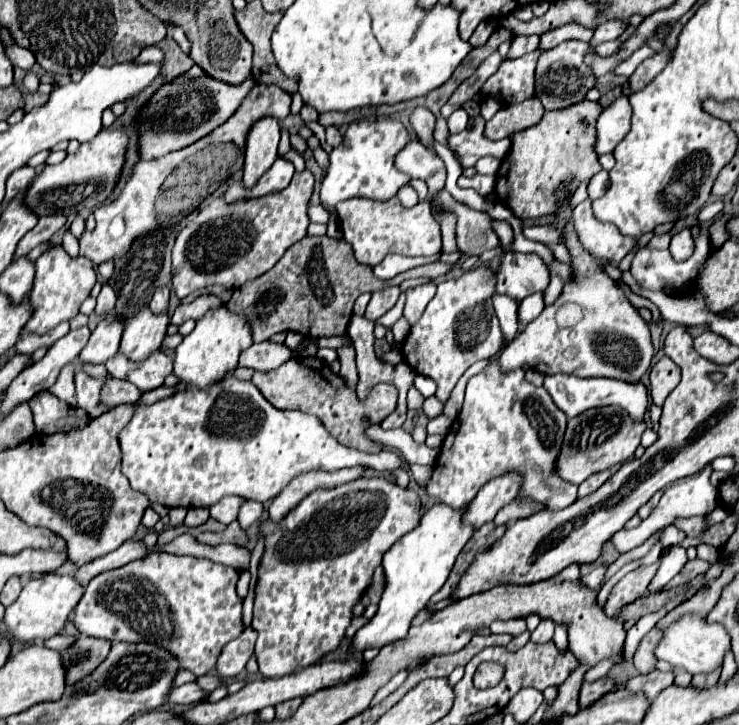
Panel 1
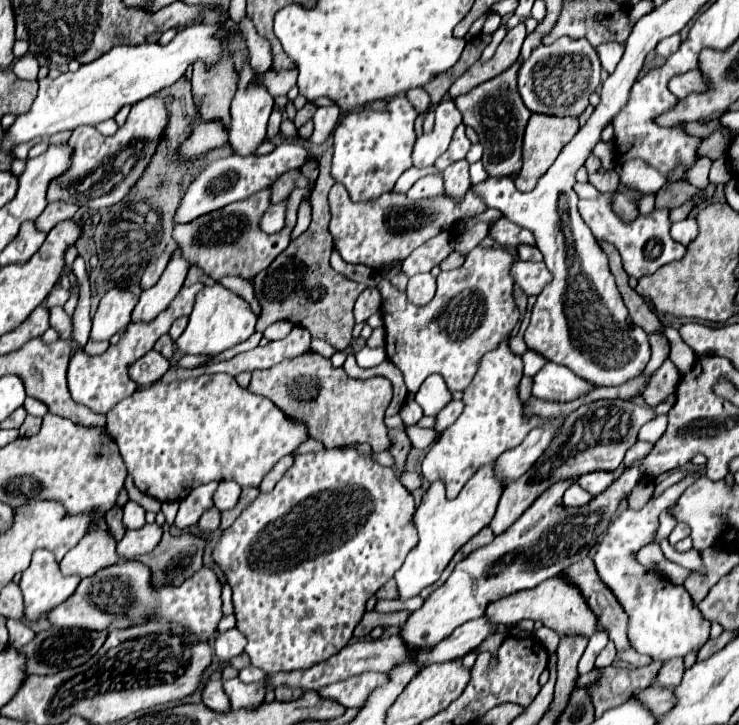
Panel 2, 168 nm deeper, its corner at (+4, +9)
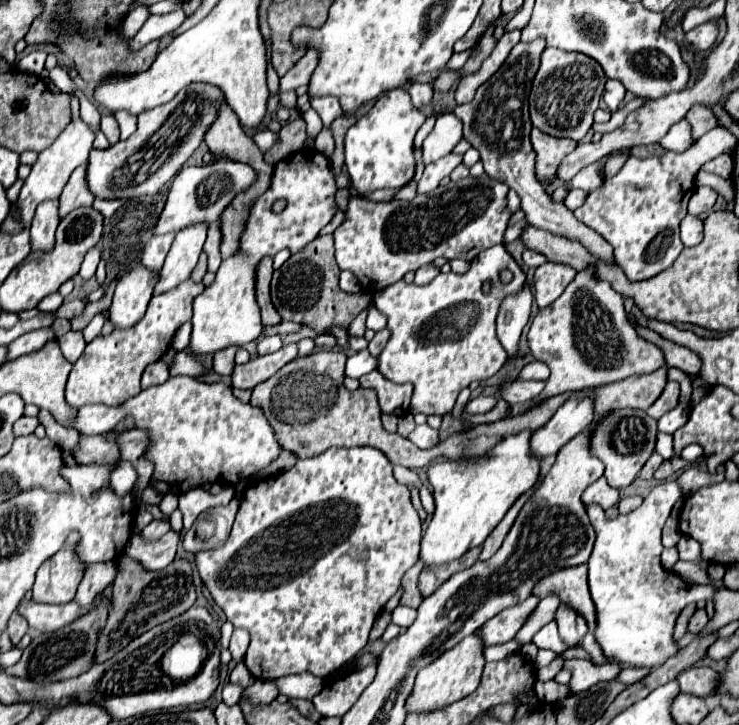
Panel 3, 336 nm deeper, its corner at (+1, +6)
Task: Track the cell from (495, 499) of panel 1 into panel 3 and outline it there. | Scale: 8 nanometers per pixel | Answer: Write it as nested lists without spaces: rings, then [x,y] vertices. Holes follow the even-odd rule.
[[[583,393],[583,397],[569,397],[547,425],[537,429],[531,437],[531,451],[535,457],[545,459],[557,455],[559,449],[581,433],[593,421],[593,397]]]

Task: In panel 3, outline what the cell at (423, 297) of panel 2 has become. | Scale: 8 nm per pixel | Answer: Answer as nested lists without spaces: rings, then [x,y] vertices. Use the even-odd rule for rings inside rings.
[[[433,263],[423,265],[423,267],[417,269],[417,273],[415,273],[415,283],[417,283],[417,285],[427,285],[427,283],[431,283],[439,273],[441,273],[441,269],[435,267]]]

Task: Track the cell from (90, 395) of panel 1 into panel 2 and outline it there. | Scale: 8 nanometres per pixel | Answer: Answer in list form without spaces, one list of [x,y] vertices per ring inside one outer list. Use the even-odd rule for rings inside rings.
[[[192,284],[190,288],[182,288],[180,294],[172,300],[172,304],[162,314],[158,314],[150,324],[144,324],[144,322],[128,324],[128,328],[122,334],[122,340],[116,346],[110,346],[110,350],[106,350],[104,354],[100,354],[100,356],[88,356],[86,352],[74,354],[70,358],[70,366],[68,366],[68,388],[70,388],[74,402],[88,406],[92,412],[108,414],[108,410],[112,410],[112,406],[116,406],[116,402],[130,396],[138,388],[138,384],[128,376],[128,366],[132,362],[136,362],[138,358],[142,358],[146,352],[150,352],[154,342],[170,330],[170,326],[176,318],[188,316],[192,312],[196,294],[202,288],[204,288],[204,284]]]

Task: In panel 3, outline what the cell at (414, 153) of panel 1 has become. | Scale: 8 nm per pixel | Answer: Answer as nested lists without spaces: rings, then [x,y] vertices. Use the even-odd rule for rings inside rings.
[[[445,113],[437,117],[433,131],[423,141],[423,161],[425,165],[445,157],[453,151],[453,147],[461,141],[461,123],[453,113]]]

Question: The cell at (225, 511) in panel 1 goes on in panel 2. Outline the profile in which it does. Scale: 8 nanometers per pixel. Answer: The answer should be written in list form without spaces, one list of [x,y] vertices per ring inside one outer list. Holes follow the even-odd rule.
[[[208,482],[204,486],[198,486],[196,490],[192,490],[192,494],[188,498],[180,500],[180,510],[178,510],[174,524],[178,528],[188,528],[188,526],[196,524],[206,510],[214,508],[212,496],[216,492],[216,486],[218,486],[218,482]]]

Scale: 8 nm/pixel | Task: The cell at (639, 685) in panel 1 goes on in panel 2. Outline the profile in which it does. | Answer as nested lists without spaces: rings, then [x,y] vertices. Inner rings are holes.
[[[672,658],[672,660],[668,660],[668,662],[662,664],[660,674],[656,676],[656,684],[672,688],[672,686],[676,686],[682,680],[682,674],[684,674],[682,660],[680,658]]]

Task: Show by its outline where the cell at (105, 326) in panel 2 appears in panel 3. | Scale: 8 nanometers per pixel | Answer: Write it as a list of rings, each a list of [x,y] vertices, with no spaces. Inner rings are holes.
[[[143,265],[129,269],[117,283],[113,305],[109,309],[109,321],[119,329],[133,327],[145,315],[155,289],[155,281],[159,281],[159,273],[155,273],[153,269],[147,269]]]

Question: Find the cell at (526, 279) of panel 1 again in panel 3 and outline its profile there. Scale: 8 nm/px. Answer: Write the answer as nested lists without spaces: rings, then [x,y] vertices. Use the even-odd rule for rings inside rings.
[[[543,263],[533,275],[533,295],[539,309],[561,297],[563,289],[575,279],[575,269],[561,263]]]

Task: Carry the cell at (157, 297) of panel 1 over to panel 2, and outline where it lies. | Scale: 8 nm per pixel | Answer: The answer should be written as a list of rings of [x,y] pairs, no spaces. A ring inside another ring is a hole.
[[[162,254],[160,258],[156,258],[156,260],[146,268],[146,272],[144,272],[144,276],[142,276],[142,282],[140,282],[140,288],[142,288],[142,290],[152,288],[152,286],[160,280],[160,274],[164,272],[166,264],[168,264],[168,256],[166,256],[166,254]]]

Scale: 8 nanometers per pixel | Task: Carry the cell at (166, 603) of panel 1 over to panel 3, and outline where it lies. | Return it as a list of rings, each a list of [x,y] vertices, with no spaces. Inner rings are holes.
[[[27,601],[17,607],[17,613],[27,619],[29,627],[49,633],[51,629],[61,629],[63,625],[79,619],[79,605],[75,601],[69,601],[67,605],[43,605]]]

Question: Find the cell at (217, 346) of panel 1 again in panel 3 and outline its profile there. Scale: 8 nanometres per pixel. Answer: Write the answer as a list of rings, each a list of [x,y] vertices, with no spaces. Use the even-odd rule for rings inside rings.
[[[305,147],[295,155],[275,163],[269,189],[251,203],[239,251],[223,259],[215,281],[193,301],[193,335],[189,347],[197,355],[215,353],[231,345],[241,347],[261,335],[263,325],[255,299],[255,273],[259,261],[263,257],[273,257],[283,249],[289,249],[291,255],[295,255],[307,243],[311,243],[337,213],[335,193],[337,185],[331,173],[329,157],[319,153],[315,147]],[[279,197],[287,201],[287,207],[283,213],[273,213],[271,205]]]

